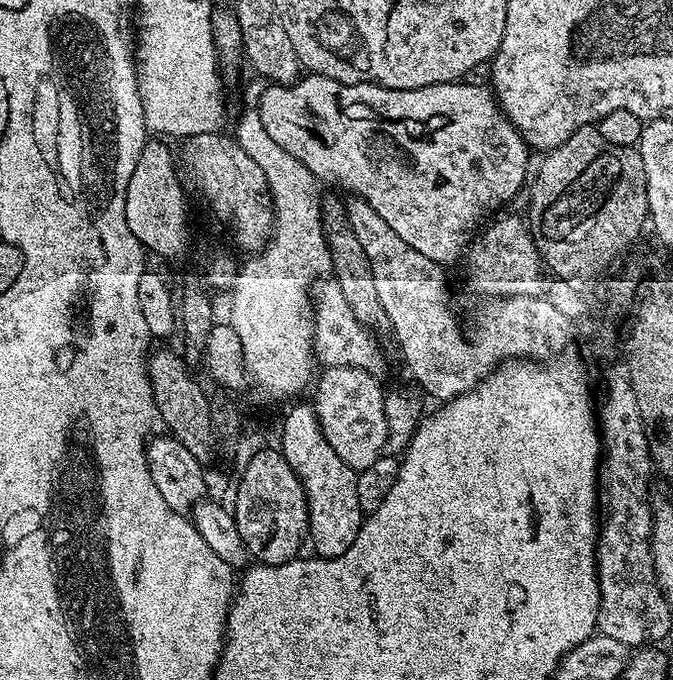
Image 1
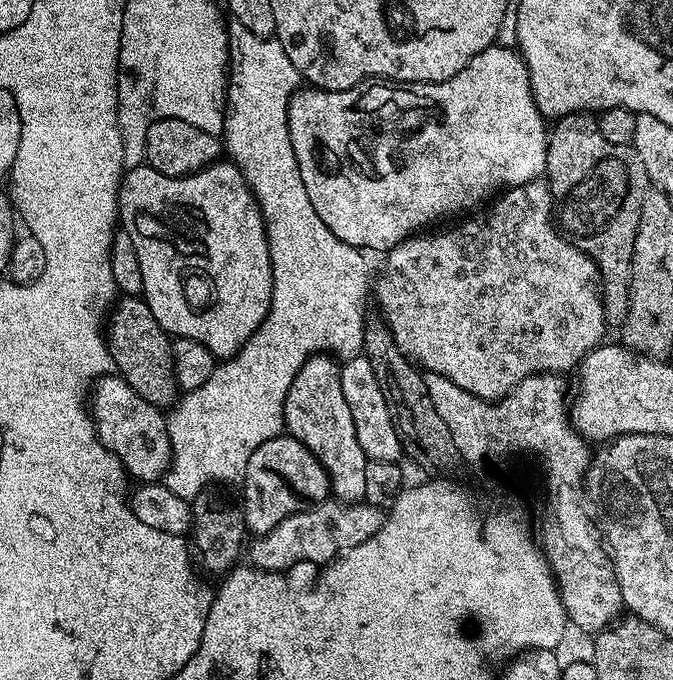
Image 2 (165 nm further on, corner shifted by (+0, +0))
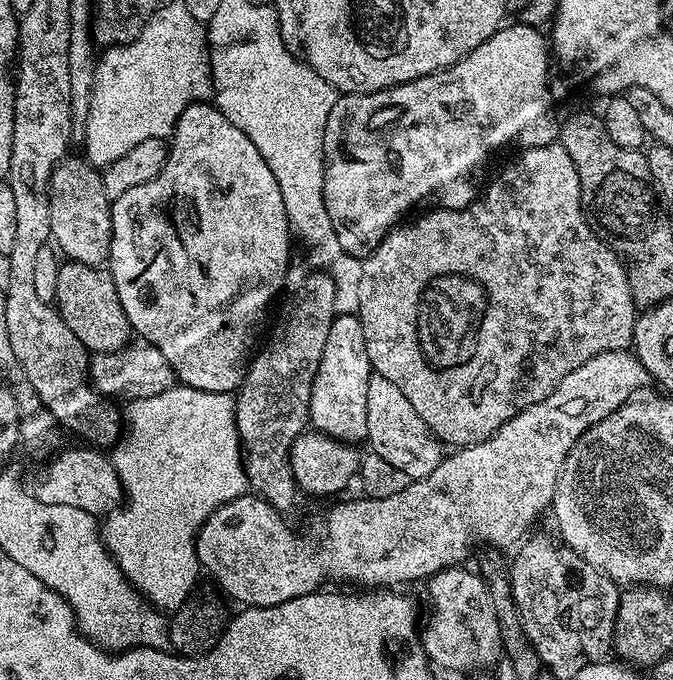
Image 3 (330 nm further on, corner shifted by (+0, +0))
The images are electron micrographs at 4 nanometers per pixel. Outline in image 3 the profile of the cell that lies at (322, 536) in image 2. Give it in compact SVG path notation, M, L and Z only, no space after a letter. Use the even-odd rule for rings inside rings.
M631 351L600 352L594 358L590 358L590 362L582 362L582 366L578 366L578 370L570 370L570 374L566 374L566 378L562 378L562 382L558 382L556 389L546 398L542 398L542 402L538 402L534 406L522 410L514 418L507 420L490 438L486 438L477 444L469 444L466 448L453 451L453 456L445 455L441 459L440 465L430 474L426 474L426 478L409 482L406 490L402 490L398 494L390 494L390 498L363 498L364 500L348 500L345 504L334 505L321 520L316 520L309 526L308 536L303 536L302 533L295 532L284 521L287 519L285 519L279 510L274 506L270 506L261 496L245 494L234 498L230 502L223 504L218 510L214 510L214 514L210 514L210 518L201 526L200 532L196 535L196 552L199 567L204 570L209 568L212 571L213 578L220 583L220 588L225 593L220 592L229 601L231 601L230 599L237 600L237 605L250 608L265 608L266 606L278 606L287 600L293 600L299 596L315 592L321 586L327 585L324 584L327 580L353 580L356 583L353 585L356 586L404 586L400 584L406 583L407 580L421 580L421 582L424 582L433 576L434 573L441 572L446 567L456 566L464 562L464 559L468 556L468 547L471 546L472 540L477 540L478 543L484 544L480 546L491 546L496 550L505 550L504 548L508 547L511 549L525 539L526 533L529 531L527 528L543 512L546 512L546 509L551 505L556 483L558 482L560 467L566 462L566 458L570 454L574 442L578 442L578 438L582 438L582 434L586 430L590 430L590 426L602 422L602 418L606 418L612 414L618 406L632 399L641 390L647 389L644 388L647 384L650 384L649 374L642 366L639 358Z

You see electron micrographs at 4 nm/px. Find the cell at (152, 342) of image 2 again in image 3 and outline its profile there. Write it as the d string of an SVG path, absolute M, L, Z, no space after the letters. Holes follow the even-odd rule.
M74 261L61 263L55 290L55 307L60 317L82 342L85 351L99 354L127 347L133 330L118 299L111 272L105 267Z

